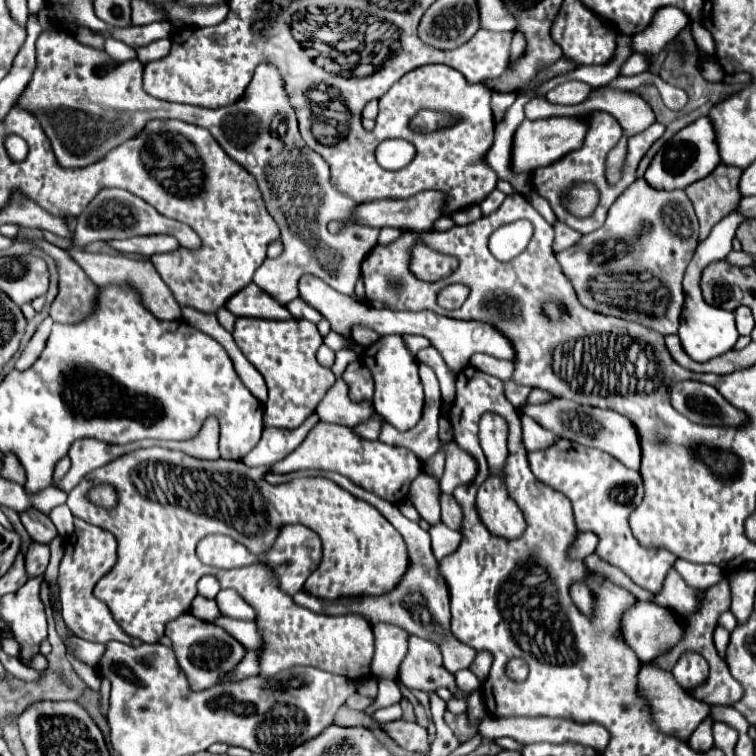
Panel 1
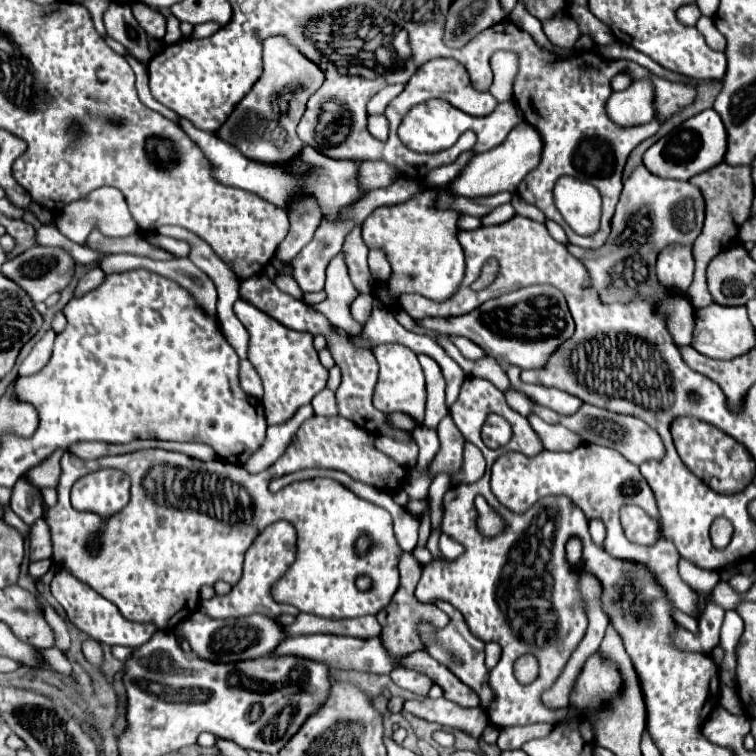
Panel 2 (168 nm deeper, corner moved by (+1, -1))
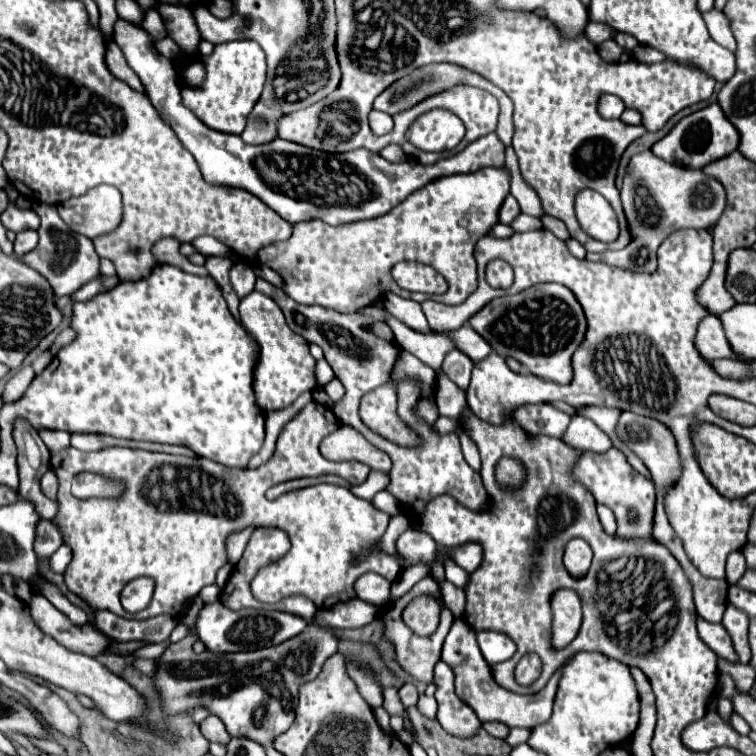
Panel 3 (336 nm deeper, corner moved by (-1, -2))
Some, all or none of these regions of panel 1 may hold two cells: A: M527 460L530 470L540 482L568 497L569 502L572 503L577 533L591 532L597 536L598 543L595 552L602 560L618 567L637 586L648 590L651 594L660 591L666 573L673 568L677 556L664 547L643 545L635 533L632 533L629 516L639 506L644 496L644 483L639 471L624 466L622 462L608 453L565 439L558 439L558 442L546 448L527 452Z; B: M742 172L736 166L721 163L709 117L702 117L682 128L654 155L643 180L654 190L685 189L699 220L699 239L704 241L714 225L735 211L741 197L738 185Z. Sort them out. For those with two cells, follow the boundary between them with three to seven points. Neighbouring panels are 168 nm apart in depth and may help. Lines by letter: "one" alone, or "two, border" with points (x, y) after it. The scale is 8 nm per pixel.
A: one
B: two, border (720, 162), (704, 177), (694, 181), (685, 189)

